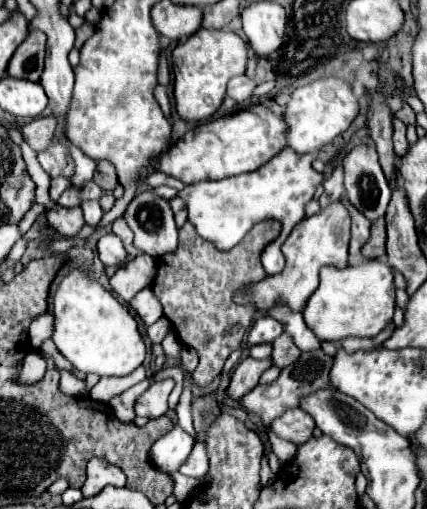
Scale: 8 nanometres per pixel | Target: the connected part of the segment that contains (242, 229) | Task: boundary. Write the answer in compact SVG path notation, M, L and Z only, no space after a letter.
M282 149L266 165L252 173L188 185L178 193L178 197L186 203L188 221L194 225L196 233L206 241L212 241L220 251L228 251L238 245L254 223L264 219L280 221L280 235L268 245L268 249L264 249L262 255L262 267L268 275L274 275L284 269L284 255L280 245L296 227L296 223L306 219L304 207L312 199L316 187L324 181L324 173L318 173L312 167L312 159L312 155L296 155L292 149Z

